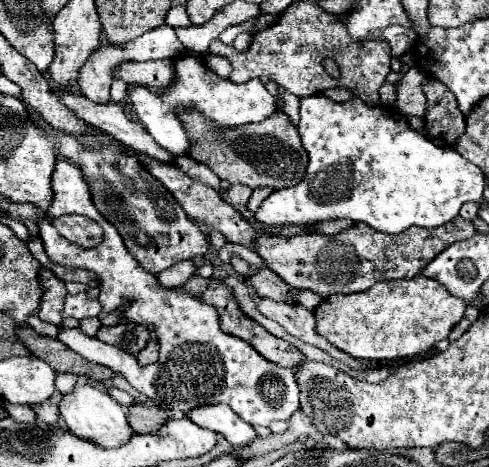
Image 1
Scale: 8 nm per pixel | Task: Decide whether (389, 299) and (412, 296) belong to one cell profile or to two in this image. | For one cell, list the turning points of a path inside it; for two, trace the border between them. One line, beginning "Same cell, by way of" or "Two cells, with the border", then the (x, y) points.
Same cell, by way of (401, 301)

